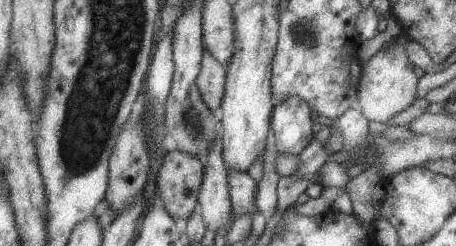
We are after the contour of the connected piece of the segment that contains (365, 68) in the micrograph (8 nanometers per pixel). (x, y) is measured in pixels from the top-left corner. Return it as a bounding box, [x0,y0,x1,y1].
[357,33,418,124]

